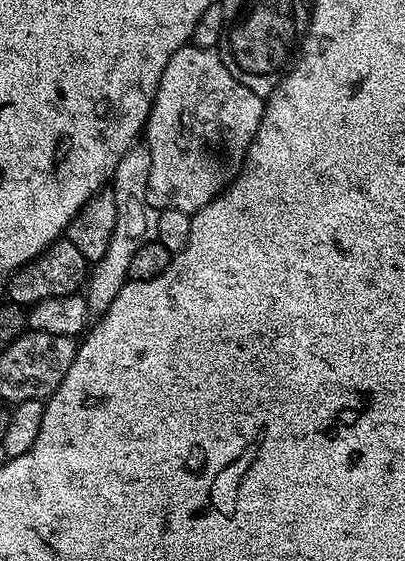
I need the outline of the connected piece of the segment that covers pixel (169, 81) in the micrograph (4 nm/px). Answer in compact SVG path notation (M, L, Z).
M187 46L176 50L168 58L168 66L164 66L144 129L144 143L152 154L152 170L148 174L151 206L193 214L215 200L242 171L242 161L262 121L263 107L263 97L248 90L244 82L236 82L215 49Z

